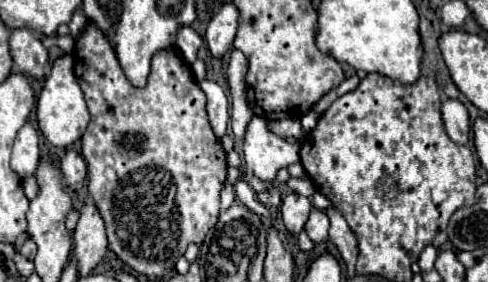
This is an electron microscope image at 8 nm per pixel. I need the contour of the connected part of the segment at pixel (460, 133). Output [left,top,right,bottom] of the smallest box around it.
[442,99,470,145]

